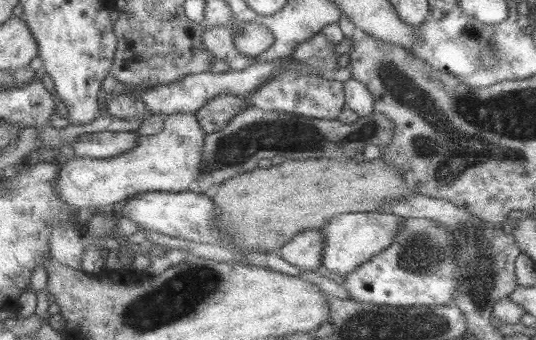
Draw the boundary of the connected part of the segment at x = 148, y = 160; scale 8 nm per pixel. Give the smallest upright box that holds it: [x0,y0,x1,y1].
[56,114,207,212]

